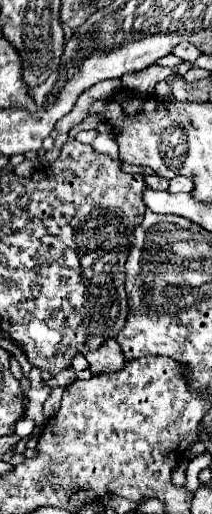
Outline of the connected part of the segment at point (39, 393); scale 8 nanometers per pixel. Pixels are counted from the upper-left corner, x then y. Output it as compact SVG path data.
M42 387L42 389L30 389L26 393L26 417L34 419L36 425L42 425L46 419L42 415L42 405L44 401L50 397L50 387Z

